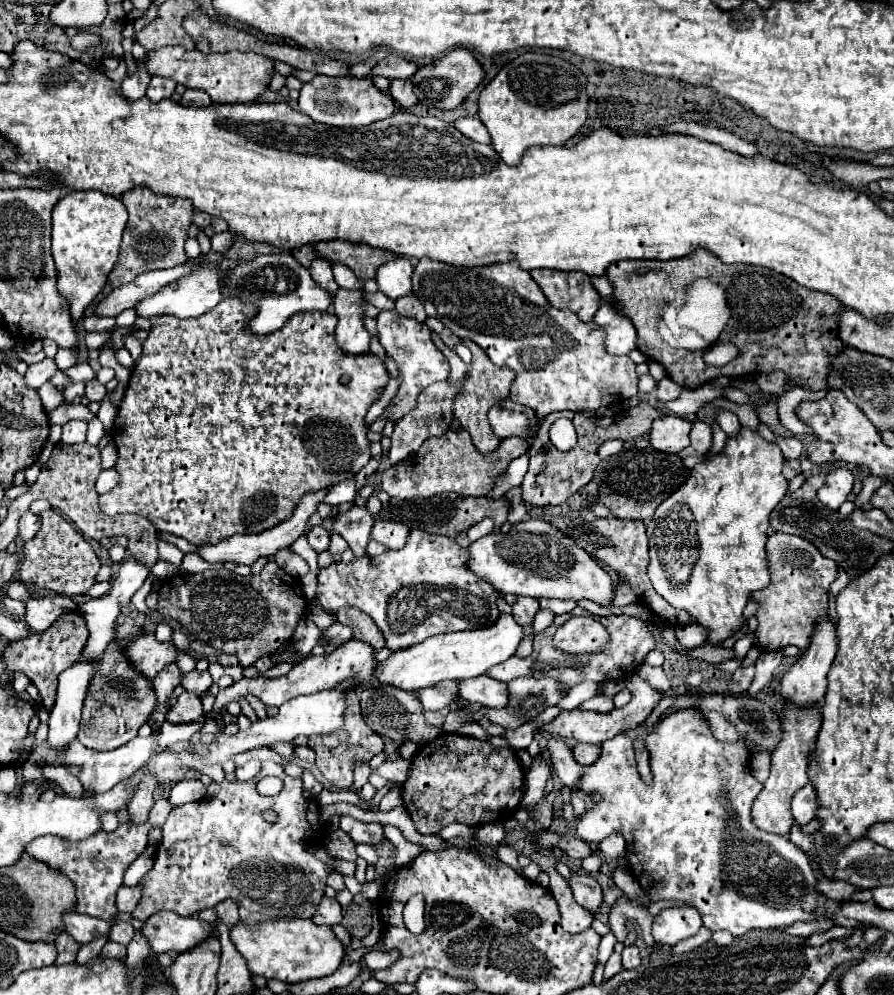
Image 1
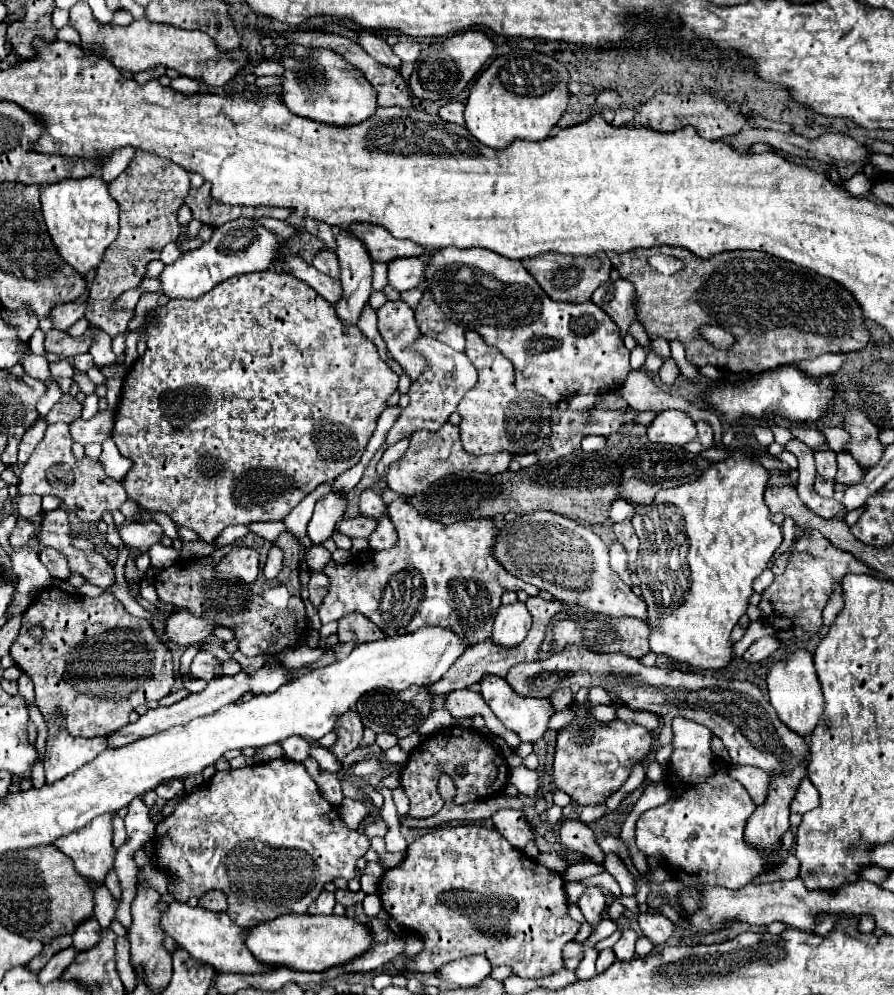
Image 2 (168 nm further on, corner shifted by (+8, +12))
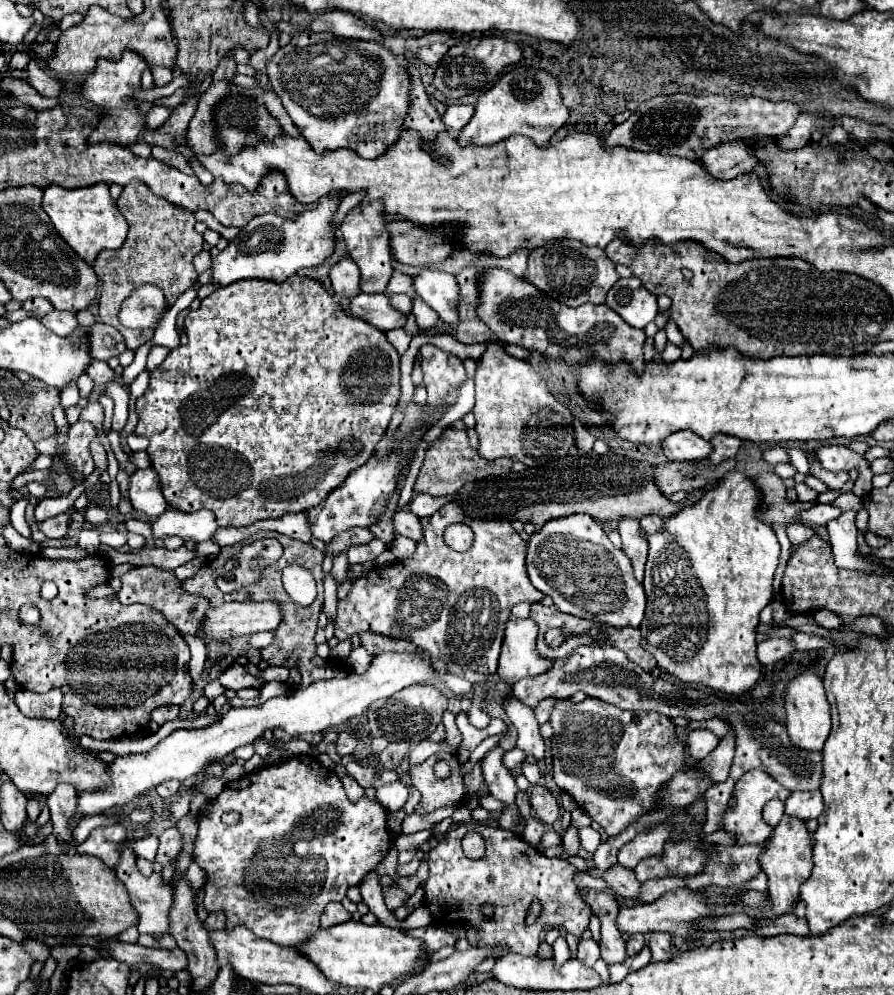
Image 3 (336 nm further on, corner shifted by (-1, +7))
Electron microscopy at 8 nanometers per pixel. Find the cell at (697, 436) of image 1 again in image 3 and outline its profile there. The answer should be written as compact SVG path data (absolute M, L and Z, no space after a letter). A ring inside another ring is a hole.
M717 433L717 435L711 439L711 445L713 445L713 453L711 453L709 461L715 463L715 465L719 465L721 461L737 455L739 445L741 445L741 439L739 439L739 437L731 437L731 435Z

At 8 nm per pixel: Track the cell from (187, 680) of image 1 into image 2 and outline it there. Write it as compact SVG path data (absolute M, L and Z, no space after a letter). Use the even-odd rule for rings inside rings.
M200 650L192 662L192 674L194 678L204 678L204 680L214 680L216 678L216 668L222 666L222 660L216 658L214 654Z

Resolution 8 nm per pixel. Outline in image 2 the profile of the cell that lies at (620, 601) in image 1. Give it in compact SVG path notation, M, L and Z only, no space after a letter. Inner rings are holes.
M614 542L612 546L610 546L610 566L618 572L618 574L622 574L622 580L626 580L626 584L632 584L632 580L630 580L630 572L628 572L628 568L626 568L626 550L624 550L624 546L620 544L620 542Z

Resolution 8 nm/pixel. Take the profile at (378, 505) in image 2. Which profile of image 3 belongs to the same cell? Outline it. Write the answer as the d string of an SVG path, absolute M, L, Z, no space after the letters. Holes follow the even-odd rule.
M407 509L395 511L393 517L391 517L391 521L393 521L395 533L405 535L405 537L409 537L409 539L413 539L413 541L419 541L419 539L421 539L421 525L419 525L419 519L417 519L411 511L407 511Z

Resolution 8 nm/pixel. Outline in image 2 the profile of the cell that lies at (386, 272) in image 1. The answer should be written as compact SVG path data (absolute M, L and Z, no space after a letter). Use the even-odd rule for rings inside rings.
M398 258L388 264L388 282L400 292L418 288L426 276L424 276L426 264L420 258Z

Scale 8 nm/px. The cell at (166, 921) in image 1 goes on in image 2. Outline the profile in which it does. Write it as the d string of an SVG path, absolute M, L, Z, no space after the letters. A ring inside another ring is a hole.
M172 902L162 914L162 928L168 936L176 940L182 948L190 952L192 958L212 966L216 972L240 972L240 974L262 974L278 968L278 964L262 964L244 944L244 928L234 924L226 912L210 912L200 906L190 908L188 904Z

